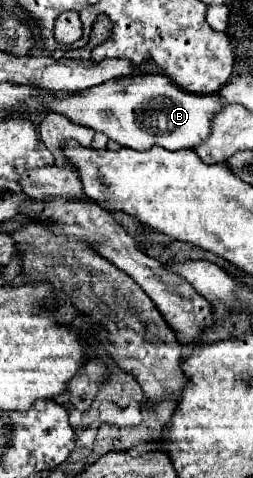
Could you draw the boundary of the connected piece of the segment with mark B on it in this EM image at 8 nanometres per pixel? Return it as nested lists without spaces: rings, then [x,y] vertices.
[[[161,74],[109,80],[101,86],[83,90],[79,94],[69,94],[51,102],[51,112],[63,114],[77,126],[93,128],[107,134],[121,146],[137,150],[149,150],[153,144],[159,144],[167,150],[197,146],[197,142],[209,136],[211,118],[221,108],[223,104],[217,94],[191,94]]]

